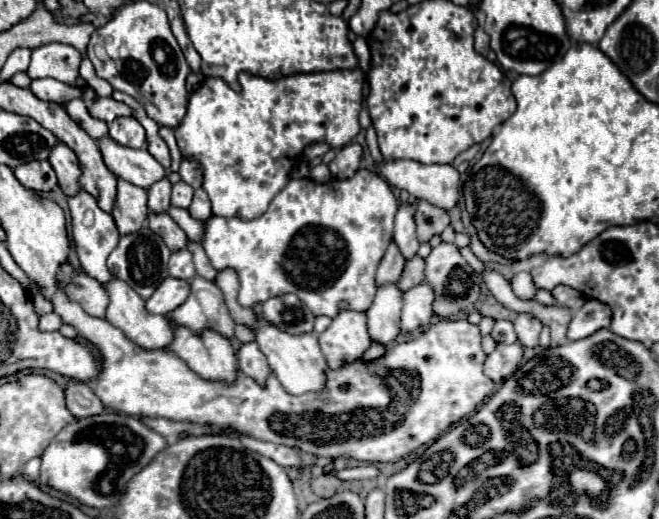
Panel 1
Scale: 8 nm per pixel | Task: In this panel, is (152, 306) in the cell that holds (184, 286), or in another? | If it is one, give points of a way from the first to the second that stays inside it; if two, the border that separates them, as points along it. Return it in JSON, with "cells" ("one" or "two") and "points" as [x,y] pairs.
{"cells":"one","points":[[167,303]]}

